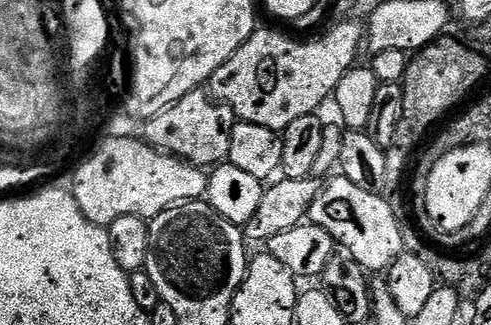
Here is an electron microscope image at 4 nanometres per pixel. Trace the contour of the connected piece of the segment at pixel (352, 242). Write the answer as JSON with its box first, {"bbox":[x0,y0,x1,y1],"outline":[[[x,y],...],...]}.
{"bbox":[308,177,404,273],"outline":[[[345,177],[337,178],[331,178],[323,186],[320,197],[316,197],[316,201],[312,201],[312,209],[308,216],[309,222],[326,230],[334,238],[335,244],[351,259],[356,260],[366,272],[385,273],[389,271],[396,261],[396,257],[404,254],[401,239],[401,229],[404,223],[397,220],[395,214],[392,213],[392,206],[389,205],[388,198],[376,193],[368,193],[365,189],[352,185],[352,181],[348,181]]]}

